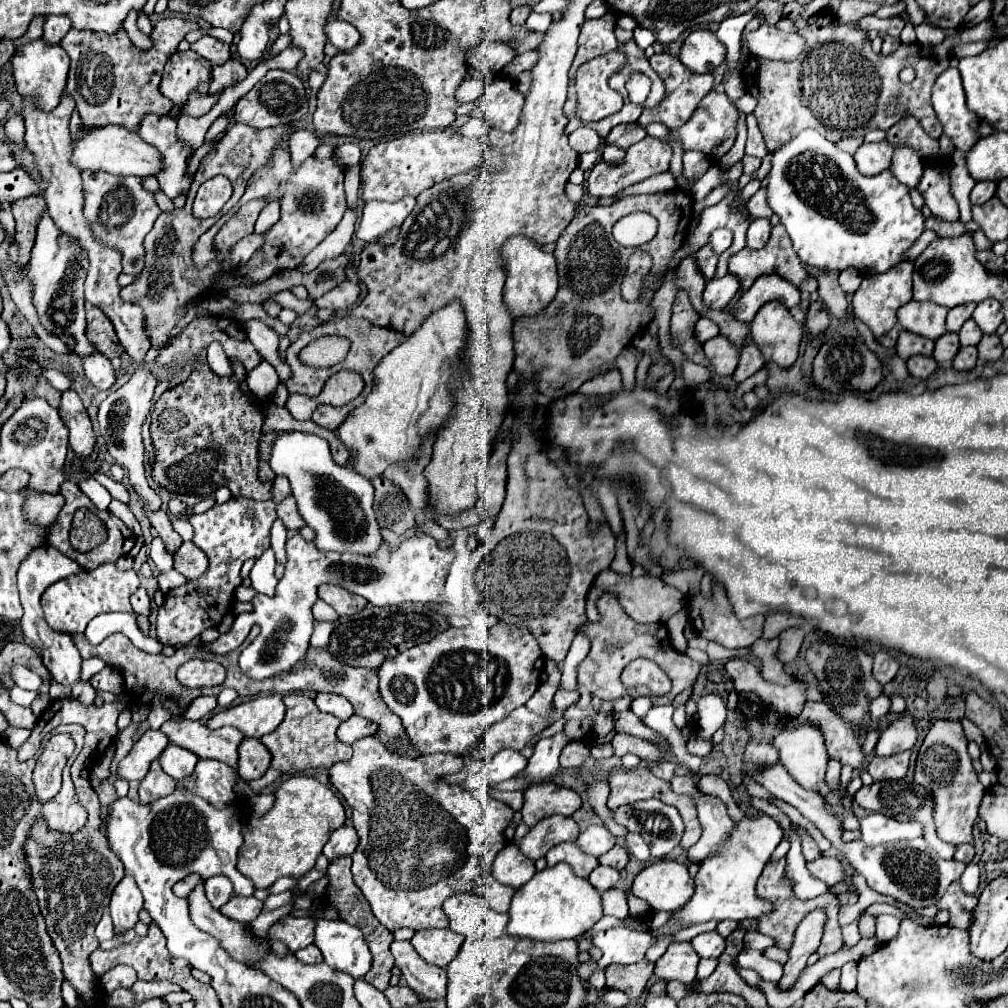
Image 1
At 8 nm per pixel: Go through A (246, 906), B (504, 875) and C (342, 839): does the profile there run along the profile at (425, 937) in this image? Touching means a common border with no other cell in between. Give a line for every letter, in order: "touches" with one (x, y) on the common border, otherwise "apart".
A: apart
B: apart
C: apart

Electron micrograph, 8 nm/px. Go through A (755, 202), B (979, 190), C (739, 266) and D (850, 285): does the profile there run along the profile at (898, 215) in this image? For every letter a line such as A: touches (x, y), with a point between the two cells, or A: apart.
A: touches (767, 202)
B: apart
C: touches (792, 244)
D: touches (852, 268)

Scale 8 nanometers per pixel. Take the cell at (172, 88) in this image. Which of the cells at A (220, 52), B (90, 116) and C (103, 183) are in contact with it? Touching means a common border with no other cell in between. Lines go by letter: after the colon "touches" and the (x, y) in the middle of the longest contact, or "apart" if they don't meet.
A: touches (201, 56)
B: touches (161, 80)
C: apart

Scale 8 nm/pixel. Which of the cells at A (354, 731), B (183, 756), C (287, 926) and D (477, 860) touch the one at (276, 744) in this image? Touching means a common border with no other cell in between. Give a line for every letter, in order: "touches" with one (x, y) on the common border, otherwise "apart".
A: touches (339, 738)
B: apart
C: apart
D: touches (342, 760)

